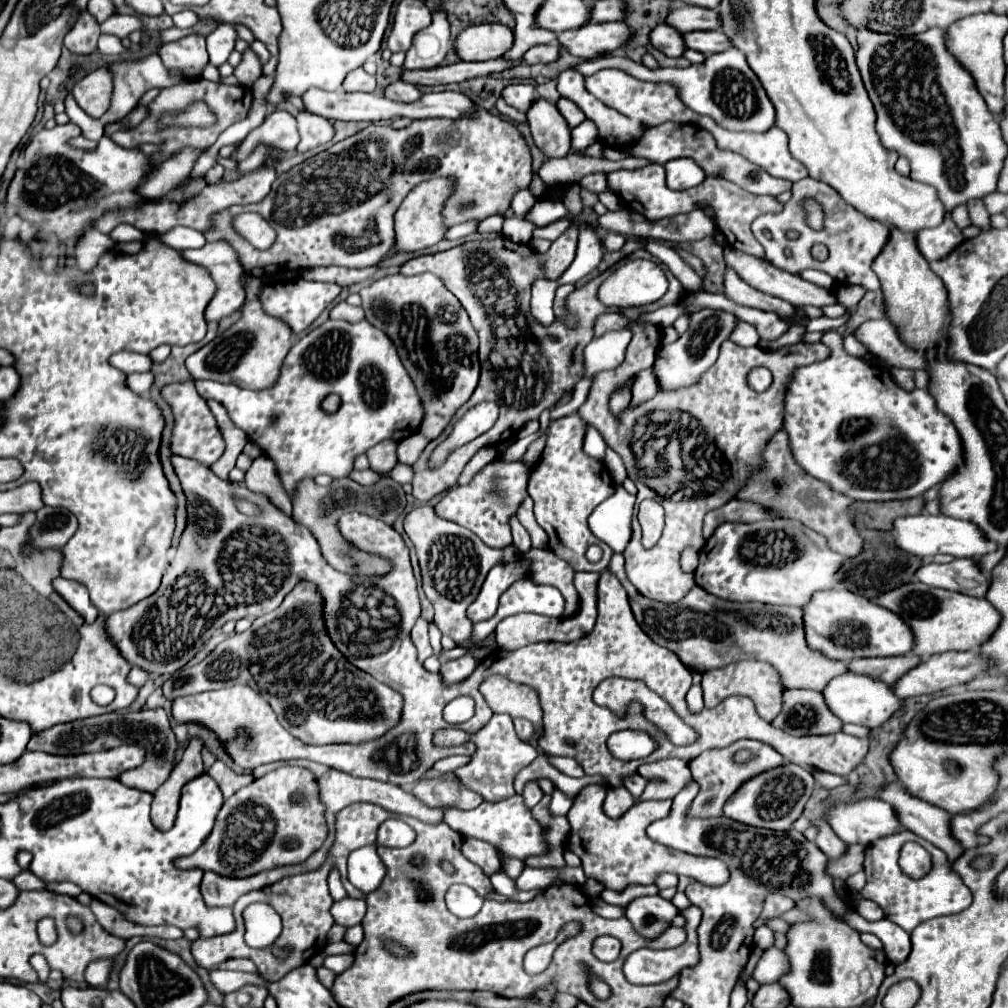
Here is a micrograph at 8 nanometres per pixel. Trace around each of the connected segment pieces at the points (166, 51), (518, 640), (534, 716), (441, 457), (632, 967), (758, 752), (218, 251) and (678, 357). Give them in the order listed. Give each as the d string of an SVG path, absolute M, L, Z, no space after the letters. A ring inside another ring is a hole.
M184 37L182 41L162 45L158 55L168 69L180 71L186 79L202 77L202 69L208 63L204 37Z
M576 572L574 574L574 587L578 591L580 597L580 605L578 611L570 617L560 617L560 619L550 619L550 617L542 617L536 613L518 613L512 617L506 617L498 623L496 627L496 641L498 647L504 651L514 651L538 641L574 641L584 637L586 633L592 631L594 627L594 619L596 619L596 587L600 573L595 572Z
M488 677L480 685L480 693L494 713L508 713L512 717L530 719L534 723L536 739L539 738L543 711L532 687L518 685L506 677Z
M484 401L484 403L478 403L476 407L468 409L454 425L452 433L448 439L444 439L430 455L430 469L436 469L440 465L444 465L444 461L448 459L448 455L462 447L464 443L476 439L478 435L482 435L484 431L488 431L494 423L496 423L496 417L498 417L498 405L494 401Z
M690 905L686 909L680 911L680 915L686 919L684 931L686 931L686 941L680 947L674 949L638 949L634 953L630 953L624 961L624 975L630 983L636 985L656 985L656 983L664 983L668 979L672 979L678 971L682 971L684 967L696 965L698 963L698 939L696 939L696 927L700 923L700 909Z
M740 739L724 749L710 749L710 751L700 753L696 759L692 759L688 763L690 771L694 775L694 781L698 781L698 785L700 785L700 793L692 801L692 807L688 813L694 817L720 817L724 801L738 789L738 785L742 785L742 781L746 781L746 777L754 777L754 773L762 773L762 769L772 769L774 765L782 765L782 761L784 759L776 749L772 749L770 745L766 745L762 741L752 741L752 739ZM740 749L748 749L752 753L752 757L748 761L738 763L734 759L734 755Z
M224 241L206 243L202 249L182 251L182 257L188 263L204 267L212 275L212 279L216 279L218 285L218 293L214 297L216 305L208 305L206 309L208 321L224 319L242 307L246 293L238 285L238 277L244 273L244 269L234 249L230 249L230 245L226 245Z
M700 309L694 313L688 313L690 317L690 327L680 339L672 345L664 345L654 361L654 377L658 383L660 391L680 391L686 387L692 387L698 383L704 371L708 371L718 357L720 343L728 339L730 331L736 327L736 317L732 313L724 311L714 311L714 309Z

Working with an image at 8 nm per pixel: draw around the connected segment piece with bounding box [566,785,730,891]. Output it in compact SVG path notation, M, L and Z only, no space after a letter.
M586 785L584 795L574 799L573 807L567 814L572 831L568 835L566 849L576 853L582 859L586 877L594 877L602 881L606 889L620 891L632 883L650 885L654 883L654 877L662 871L668 871L674 875L686 875L710 887L718 887L730 879L728 865L720 859L696 857L650 841L650 837L646 835L646 827L650 825L650 821L666 817L672 801L640 801L640 803L634 803L622 817L612 819L602 811L606 785Z

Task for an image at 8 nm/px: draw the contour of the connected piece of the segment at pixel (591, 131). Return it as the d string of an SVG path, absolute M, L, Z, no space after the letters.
M590 119L582 121L578 127L572 129L572 145L574 145L574 151L582 151L582 149L590 147L596 141L598 141L598 129L596 129L596 125Z

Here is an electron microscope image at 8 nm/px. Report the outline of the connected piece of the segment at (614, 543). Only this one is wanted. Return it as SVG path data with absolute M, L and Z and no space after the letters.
M616 485L616 493L602 501L588 517L590 531L602 539L612 551L622 553L630 541L630 519L636 497L630 495L622 485Z

